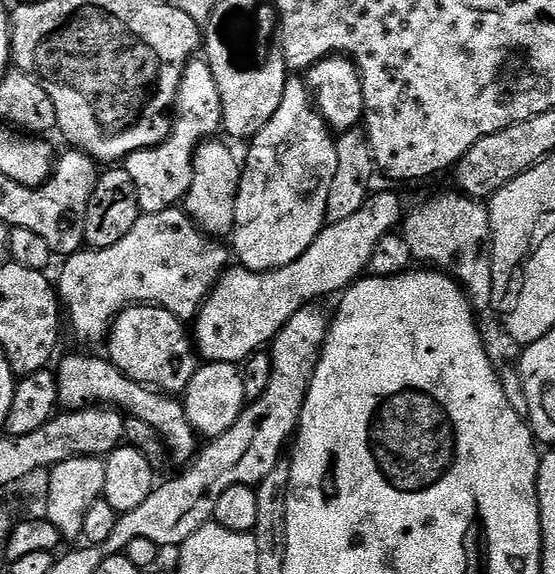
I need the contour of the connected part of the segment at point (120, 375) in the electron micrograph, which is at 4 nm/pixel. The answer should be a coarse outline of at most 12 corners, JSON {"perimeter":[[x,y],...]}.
{"perimeter":[[67,356],[60,405],[114,406],[149,422],[172,461],[201,440],[182,399],[133,382],[110,359]]}

